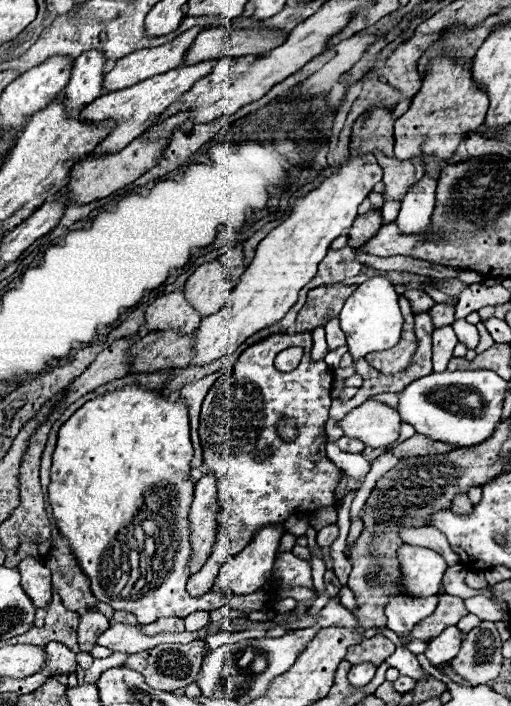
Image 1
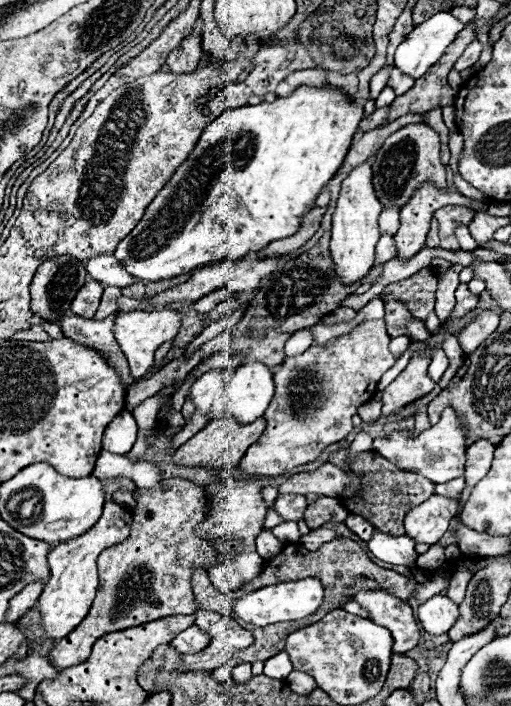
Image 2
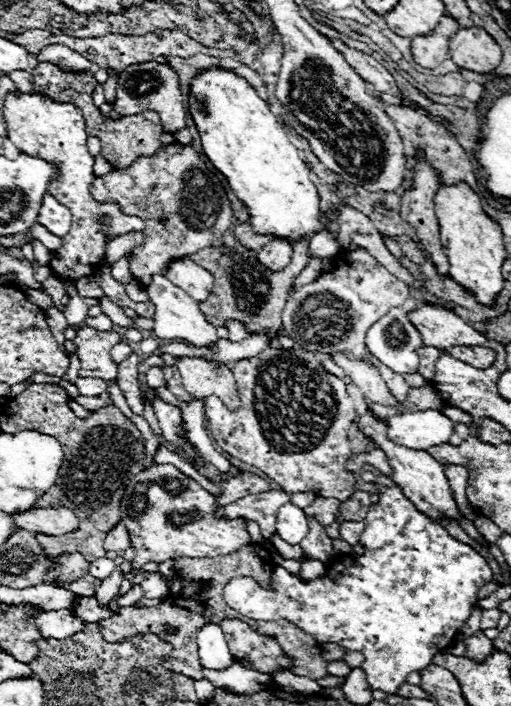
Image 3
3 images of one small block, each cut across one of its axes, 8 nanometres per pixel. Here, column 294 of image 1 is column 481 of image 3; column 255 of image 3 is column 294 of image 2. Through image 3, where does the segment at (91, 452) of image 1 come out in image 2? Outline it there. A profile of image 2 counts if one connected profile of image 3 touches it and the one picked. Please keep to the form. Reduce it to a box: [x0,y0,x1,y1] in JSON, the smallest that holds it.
[232,578,324,626]

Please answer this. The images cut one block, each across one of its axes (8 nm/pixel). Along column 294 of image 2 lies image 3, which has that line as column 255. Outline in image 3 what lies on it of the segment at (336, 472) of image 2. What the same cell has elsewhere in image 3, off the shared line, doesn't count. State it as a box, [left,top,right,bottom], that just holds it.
[210,472,270,506]

